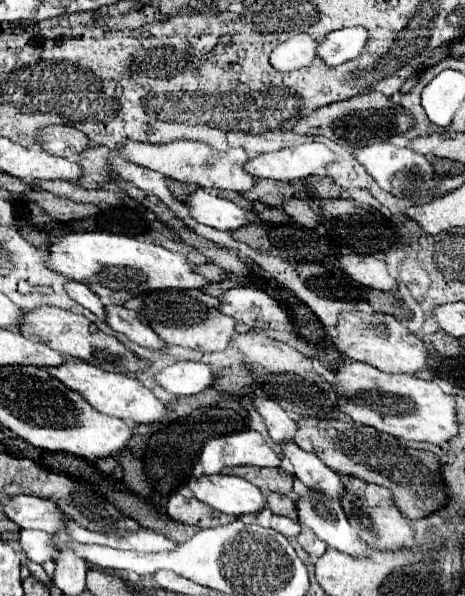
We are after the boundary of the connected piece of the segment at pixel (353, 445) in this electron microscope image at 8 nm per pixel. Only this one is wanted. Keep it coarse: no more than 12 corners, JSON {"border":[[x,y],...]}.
{"border":[[298,416],[294,442],[390,488],[408,518],[440,510],[432,452],[366,424]]}

